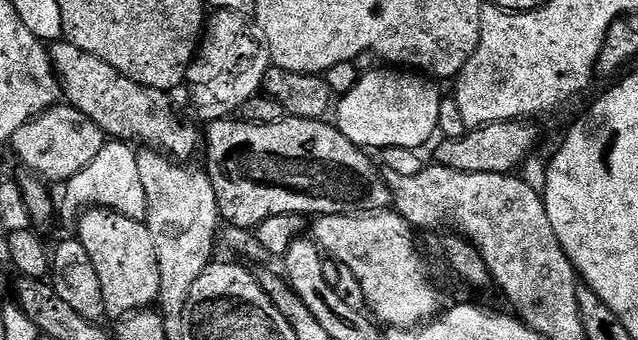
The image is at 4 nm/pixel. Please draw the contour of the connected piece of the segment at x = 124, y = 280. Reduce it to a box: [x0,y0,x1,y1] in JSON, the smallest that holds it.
[75,208,160,320]

